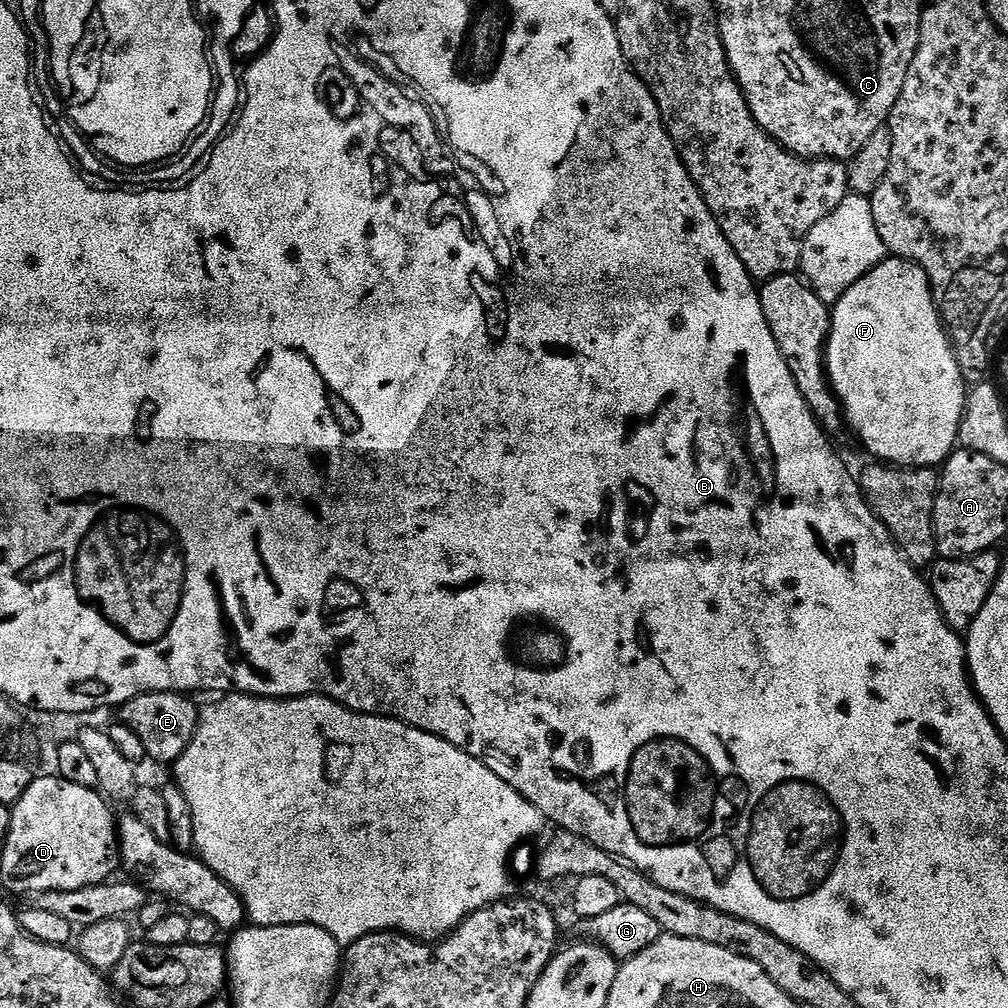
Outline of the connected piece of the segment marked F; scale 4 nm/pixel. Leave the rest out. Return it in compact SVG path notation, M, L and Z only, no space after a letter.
M885 258L872 272L867 272L854 286L850 286L840 295L840 300L831 309L832 330L828 333L828 347L826 349L826 367L828 380L832 383L832 391L844 414L847 427L856 431L858 439L864 443L866 451L877 461L897 468L936 468L952 455L960 439L960 423L964 417L964 407L968 401L969 389L962 378L962 370L956 361L956 349L944 330L940 319L940 312L932 297L932 287L928 275L910 260L899 258Z

